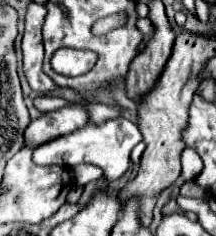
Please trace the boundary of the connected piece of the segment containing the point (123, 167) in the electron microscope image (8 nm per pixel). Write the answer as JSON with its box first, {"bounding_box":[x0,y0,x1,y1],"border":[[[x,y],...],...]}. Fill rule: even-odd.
{"bounding_box":[33,117,141,185],"border":[[[115,117],[115,119],[109,119],[99,125],[87,123],[83,129],[77,129],[73,133],[67,133],[57,139],[51,139],[43,145],[37,145],[33,149],[33,163],[35,165],[65,165],[65,167],[79,165],[79,163],[91,163],[91,165],[97,165],[99,169],[103,169],[103,179],[109,185],[111,181],[119,179],[127,171],[129,153],[139,142],[141,142],[141,133],[135,127],[135,123],[131,123],[123,117],[123,129],[121,129],[121,119]]]}

